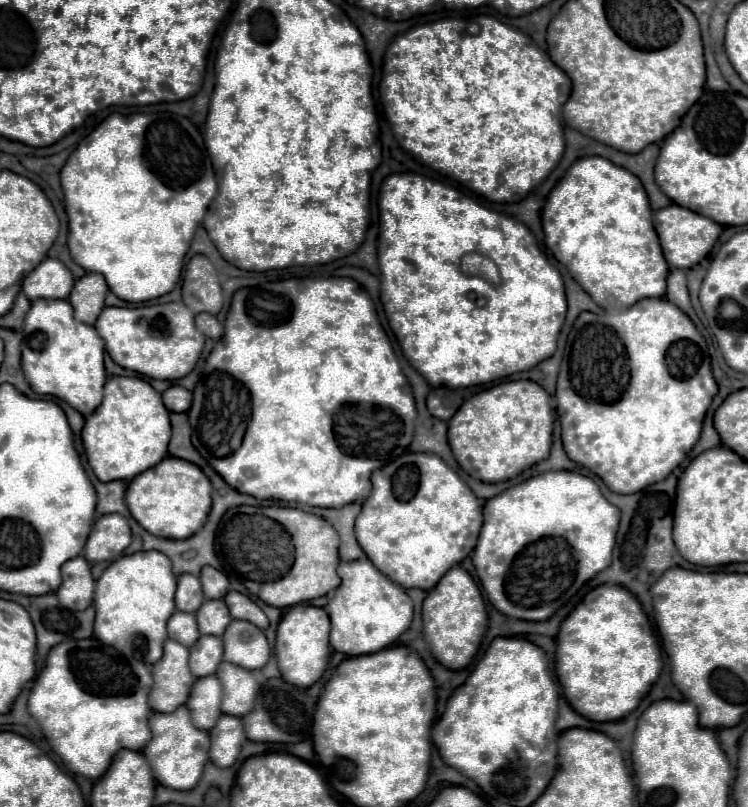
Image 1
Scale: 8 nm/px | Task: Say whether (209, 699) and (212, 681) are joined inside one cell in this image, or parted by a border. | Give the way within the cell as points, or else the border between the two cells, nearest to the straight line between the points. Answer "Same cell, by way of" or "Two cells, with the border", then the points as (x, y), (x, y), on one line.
Same cell, by way of (212, 691)

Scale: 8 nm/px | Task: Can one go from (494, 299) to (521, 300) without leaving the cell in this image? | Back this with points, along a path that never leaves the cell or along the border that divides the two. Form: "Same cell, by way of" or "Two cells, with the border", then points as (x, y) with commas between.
Same cell, by way of (508, 298)

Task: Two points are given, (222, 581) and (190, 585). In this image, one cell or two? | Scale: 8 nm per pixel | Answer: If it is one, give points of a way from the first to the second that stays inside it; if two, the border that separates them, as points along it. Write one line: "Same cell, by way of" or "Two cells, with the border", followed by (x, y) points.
Two cells, with the border (199, 575), (205, 599)

